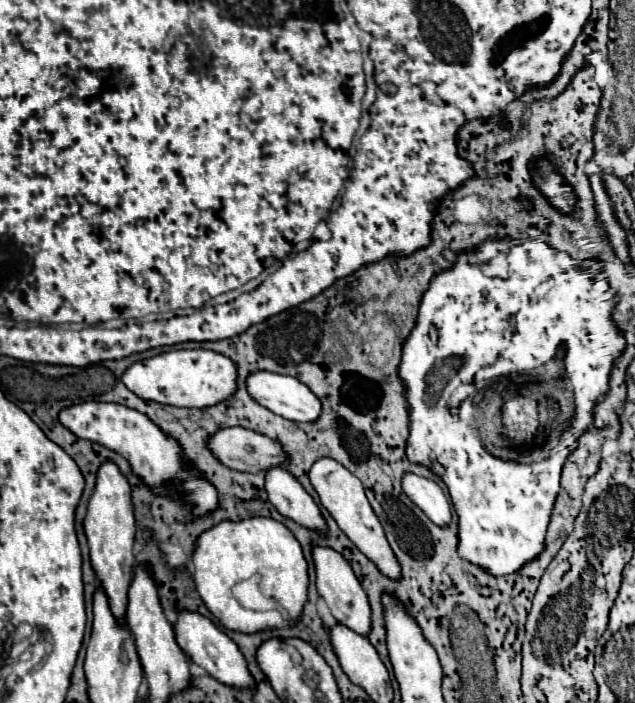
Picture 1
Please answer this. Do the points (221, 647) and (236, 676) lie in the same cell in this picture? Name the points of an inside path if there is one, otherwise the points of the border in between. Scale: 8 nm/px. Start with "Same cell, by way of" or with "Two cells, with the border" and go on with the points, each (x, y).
Same cell, by way of (235, 661)

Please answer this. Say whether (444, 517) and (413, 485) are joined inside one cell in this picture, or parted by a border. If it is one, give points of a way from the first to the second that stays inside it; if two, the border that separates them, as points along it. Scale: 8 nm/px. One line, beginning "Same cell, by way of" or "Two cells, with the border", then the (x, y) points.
Same cell, by way of (430, 502)

